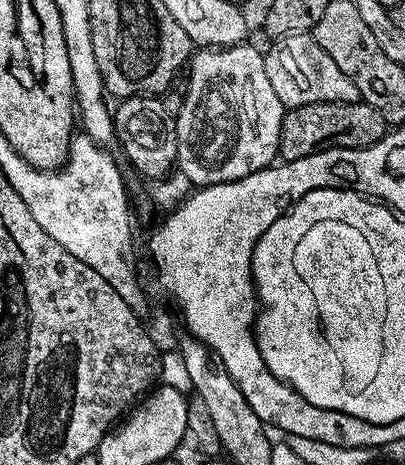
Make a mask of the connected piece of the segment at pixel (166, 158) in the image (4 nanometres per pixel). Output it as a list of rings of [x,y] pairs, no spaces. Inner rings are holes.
[[[136,96],[124,98],[113,110],[115,137],[118,145],[123,145],[123,154],[131,161],[131,166],[147,180],[164,178],[176,165],[177,140],[175,139],[175,119],[165,112],[162,97]]]

